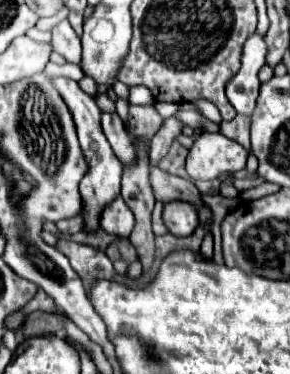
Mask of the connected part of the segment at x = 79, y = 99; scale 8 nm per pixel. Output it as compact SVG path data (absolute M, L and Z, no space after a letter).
M53 78L53 84L57 86L57 92L65 98L71 114L73 114L73 120L75 120L75 126L77 126L77 134L79 134L79 142L81 142L81 150L83 150L83 158L87 162L87 172L79 184L79 190L81 190L81 198L83 198L83 204L85 204L85 230L95 230L99 226L99 214L101 210L119 194L121 186L121 162L115 158L115 152L111 150L103 130L101 130L101 111L98 108L94 97L85 94L79 84L71 78Z

